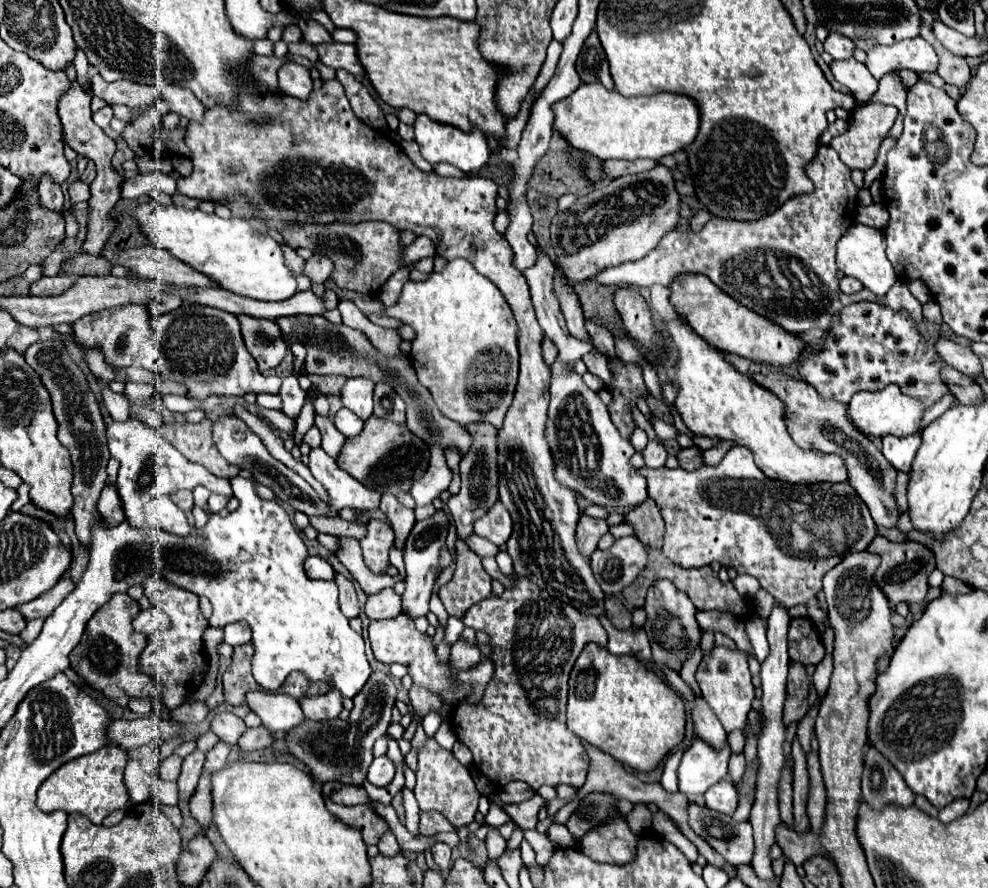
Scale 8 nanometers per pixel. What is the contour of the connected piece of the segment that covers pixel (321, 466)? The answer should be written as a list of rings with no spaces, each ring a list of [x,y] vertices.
[[[313,448],[309,454],[309,470],[319,480],[327,494],[329,494],[329,506],[333,510],[341,510],[345,506],[349,508],[367,508],[375,510],[379,508],[379,498],[381,494],[375,490],[365,488],[361,482],[351,478],[345,470],[337,466],[337,462],[325,454],[325,450]]]

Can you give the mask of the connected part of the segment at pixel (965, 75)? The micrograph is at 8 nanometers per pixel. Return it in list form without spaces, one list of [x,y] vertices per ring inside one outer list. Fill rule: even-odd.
[[[923,22],[923,30],[921,36],[931,42],[931,46],[935,48],[935,52],[939,54],[939,66],[937,66],[937,74],[947,82],[947,84],[955,84],[961,88],[961,92],[965,90],[965,86],[971,80],[971,68],[965,62],[965,58],[961,56],[953,56],[951,52],[947,52],[945,48],[941,48],[941,44],[935,40],[933,32],[931,32],[931,24]]]

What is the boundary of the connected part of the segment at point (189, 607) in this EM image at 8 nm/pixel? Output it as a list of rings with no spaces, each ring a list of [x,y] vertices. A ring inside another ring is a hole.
[[[155,574],[145,582],[145,596],[151,600],[153,606],[161,608],[165,614],[169,614],[171,628],[167,632],[153,634],[149,638],[147,648],[141,654],[141,672],[147,672],[149,676],[157,678],[163,684],[163,702],[169,710],[175,710],[185,702],[185,694],[191,688],[193,672],[203,664],[203,642],[201,636],[207,628],[205,616],[199,612],[199,598],[193,596],[187,590],[175,588],[173,584],[165,582],[163,576]]]

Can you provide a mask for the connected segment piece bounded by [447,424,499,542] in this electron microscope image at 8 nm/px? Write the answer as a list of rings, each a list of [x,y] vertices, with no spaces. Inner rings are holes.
[[[469,424],[465,426],[467,432],[471,432],[471,452],[465,452],[459,470],[461,470],[461,490],[453,498],[449,498],[447,508],[453,516],[457,538],[467,542],[467,538],[473,534],[473,522],[483,516],[495,500],[499,500],[499,466],[497,466],[497,428],[493,424]]]

